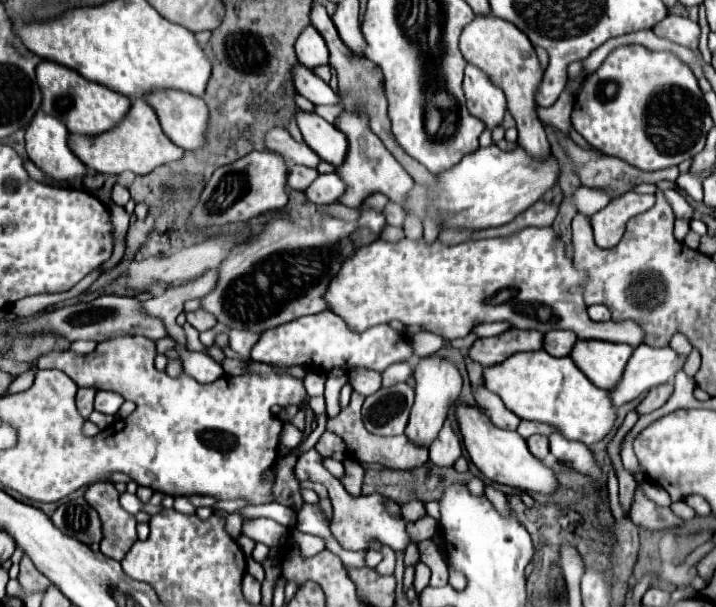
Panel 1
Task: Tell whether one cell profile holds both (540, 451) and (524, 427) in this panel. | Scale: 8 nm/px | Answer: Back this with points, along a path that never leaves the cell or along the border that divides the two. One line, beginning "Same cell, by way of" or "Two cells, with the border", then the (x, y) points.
Two cells, with the border (526, 439), (530, 438), (531, 436), (534, 436), (535, 434), (547, 435), (549, 437)

